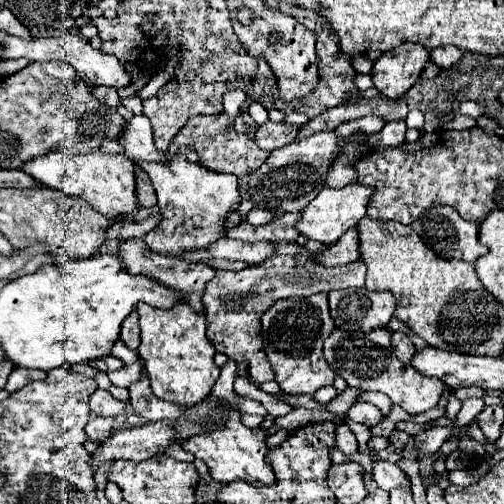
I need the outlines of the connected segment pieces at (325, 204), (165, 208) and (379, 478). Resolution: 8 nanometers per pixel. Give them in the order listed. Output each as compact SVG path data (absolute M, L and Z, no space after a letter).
M358 182L348 184L346 188L340 188L340 190L324 186L324 190L302 212L302 218L296 224L296 228L298 228L300 234L308 236L310 240L316 240L316 242L322 242L322 244L336 242L346 230L354 228L360 222L360 218L366 214L368 200L370 200L372 194L374 194L374 188L362 186Z
M166 154L170 164L158 162L140 162L150 176L154 190L158 194L158 208L162 220L154 230L144 236L148 248L156 254L182 254L184 250L204 248L218 238L226 236L226 216L228 212L238 212L240 192L238 178L232 174L220 174L206 170L200 164L190 164L182 154Z
M370 450L372 458L374 458L374 480L376 484L390 492L392 488L396 486L404 486L404 488L410 488L410 480L406 478L406 474L396 466L396 464L390 464L390 462L384 462L384 460L378 460L376 458L376 450Z

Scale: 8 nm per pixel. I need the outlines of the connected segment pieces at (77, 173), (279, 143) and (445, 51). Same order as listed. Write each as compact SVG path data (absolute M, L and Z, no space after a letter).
M52 150L44 156L26 162L24 172L48 188L56 188L60 192L66 192L68 196L84 198L94 210L108 216L110 220L138 214L136 172L134 172L134 164L124 154L108 156L96 150L88 156L72 156L66 154L66 150Z
M264 122L262 126L258 126L254 138L256 138L256 144L262 146L262 150L276 150L276 148L282 148L286 144L292 144L294 138L298 136L300 132L300 126L296 124L288 124L288 122Z
M440 46L440 48L430 52L430 58L432 58L432 64L446 70L446 68L454 66L462 58L462 54L464 52L460 52L456 46Z

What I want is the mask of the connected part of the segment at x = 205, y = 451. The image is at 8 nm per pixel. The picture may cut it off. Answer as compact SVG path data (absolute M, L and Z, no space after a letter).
M230 410L230 418L224 430L204 432L194 438L188 438L188 442L184 442L182 448L192 452L196 458L204 460L206 466L210 468L210 476L220 484L244 480L252 486L272 486L276 482L276 474L272 466L266 462L266 454L268 454L266 438L268 438L266 428L262 426L246 428L238 418L238 410Z

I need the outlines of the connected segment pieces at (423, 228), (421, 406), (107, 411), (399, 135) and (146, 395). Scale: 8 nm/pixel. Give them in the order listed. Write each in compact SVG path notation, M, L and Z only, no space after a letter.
M434 206L432 210L426 210L418 216L416 222L410 224L410 228L418 232L418 236L426 242L430 250L446 260L464 260L474 264L480 256L488 252L488 248L482 246L478 240L478 224L464 220L452 206Z
M380 328L372 330L368 334L360 332L344 332L334 330L324 340L324 356L330 364L330 368L346 380L348 386L360 388L360 390L374 390L384 392L394 404L398 404L402 410L406 410L410 416L422 414L434 406L438 406L438 400L442 398L442 392L446 384L440 378L426 378L412 370L410 366L404 366L390 348L390 330Z
M96 390L92 396L90 396L90 408L96 416L110 416L110 418L118 418L126 404L116 400L108 390Z
M388 122L380 132L372 134L368 138L368 144L374 148L394 148L404 142L404 132L406 132L406 122Z
M144 370L144 378L136 384L130 386L130 402L132 408L138 416L154 422L154 420L162 420L162 418L180 418L184 414L186 408L170 404L170 402L162 402L158 398L154 398L154 394L150 392L150 384L146 378L146 370Z

